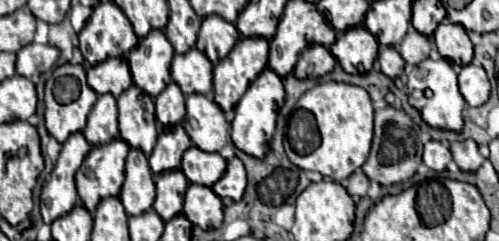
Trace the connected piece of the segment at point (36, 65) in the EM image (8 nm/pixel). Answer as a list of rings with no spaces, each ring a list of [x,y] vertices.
[[[30,43],[22,47],[18,53],[16,61],[16,73],[24,77],[34,77],[36,73],[46,73],[54,69],[56,61],[60,59],[60,51],[52,45],[38,45]]]

